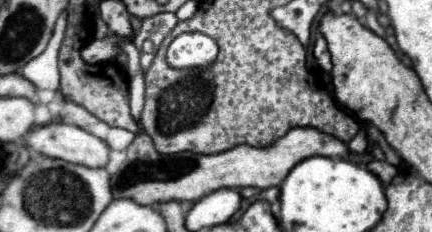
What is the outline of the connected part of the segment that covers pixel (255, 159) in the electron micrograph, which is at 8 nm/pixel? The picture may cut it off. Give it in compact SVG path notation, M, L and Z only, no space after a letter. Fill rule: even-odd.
M291 128L285 136L275 140L269 146L255 148L249 144L239 144L231 150L219 152L219 154L193 154L193 152L181 152L175 156L163 156L155 150L153 140L139 132L135 140L131 142L133 148L127 150L127 158L123 162L123 168L117 176L111 176L111 192L113 198L129 198L141 206L153 206L161 202L197 202L201 196L229 186L229 188L245 188L245 186L257 186L257 188L271 188L281 186L281 182L287 178L291 168L299 164L305 158L311 156L347 156L349 146L317 128Z

